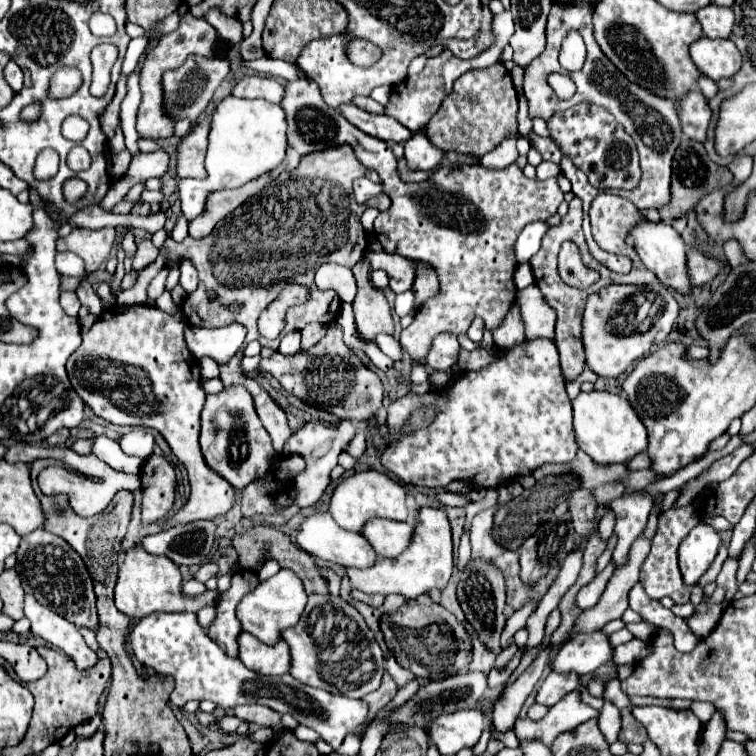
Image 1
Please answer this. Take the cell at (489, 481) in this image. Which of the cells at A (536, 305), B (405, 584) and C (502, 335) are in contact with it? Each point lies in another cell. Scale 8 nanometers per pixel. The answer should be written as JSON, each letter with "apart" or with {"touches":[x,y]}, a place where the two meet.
{"A":{"touches":[540,338]},"B":"apart","C":{"touches":[513,347]}}

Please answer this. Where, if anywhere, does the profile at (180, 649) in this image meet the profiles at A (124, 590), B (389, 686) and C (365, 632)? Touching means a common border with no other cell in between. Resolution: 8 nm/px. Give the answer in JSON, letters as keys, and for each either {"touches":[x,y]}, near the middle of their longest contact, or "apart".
{"A":{"touches":[164,611]},"B":{"touches":[368,707]},"C":{"touches":[323,689]}}

